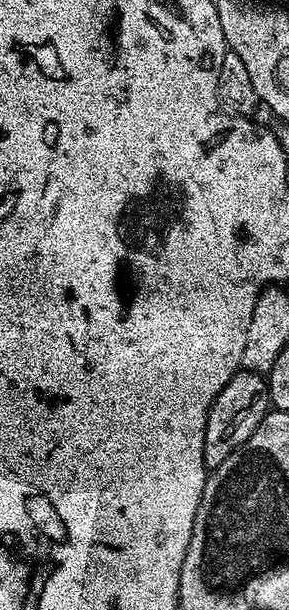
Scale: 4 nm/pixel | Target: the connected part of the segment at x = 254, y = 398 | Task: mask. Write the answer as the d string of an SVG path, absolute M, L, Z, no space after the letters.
M239 369L230 378L228 385L220 389L216 401L212 401L210 412L206 415L204 461L207 468L220 466L231 453L243 447L271 407L267 380L259 372Z

